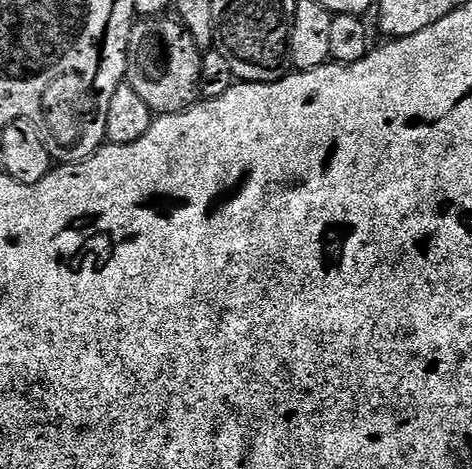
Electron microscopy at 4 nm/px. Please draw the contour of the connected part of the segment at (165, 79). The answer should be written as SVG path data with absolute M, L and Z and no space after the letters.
M168 14L137 19L128 43L126 83L150 106L153 114L184 112L200 96L202 49L179 19Z

